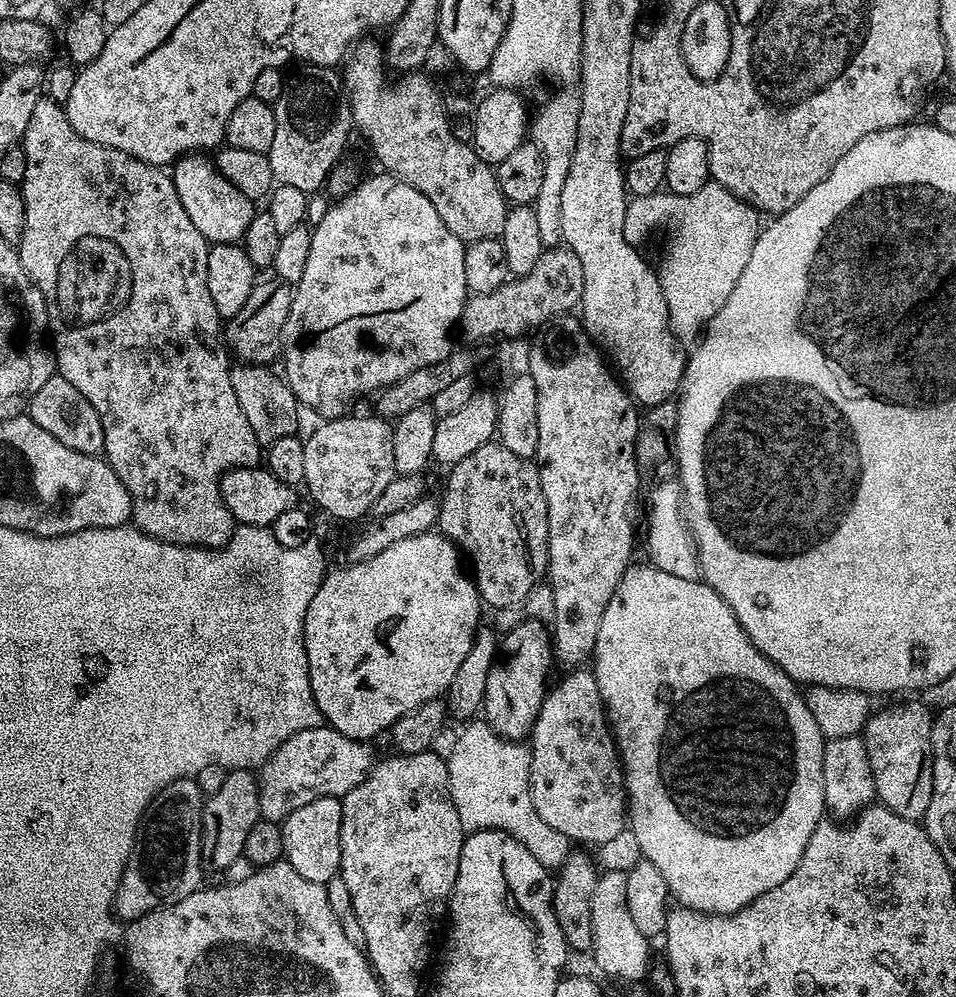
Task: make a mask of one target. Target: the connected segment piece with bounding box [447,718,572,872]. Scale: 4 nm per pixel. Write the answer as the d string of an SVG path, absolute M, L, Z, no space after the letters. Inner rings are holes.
M476 718L459 731L455 749L447 761L451 801L466 834L498 829L522 842L549 872L564 864L572 851L572 841L547 825L534 807L529 782L532 751L525 743L505 739L486 720Z

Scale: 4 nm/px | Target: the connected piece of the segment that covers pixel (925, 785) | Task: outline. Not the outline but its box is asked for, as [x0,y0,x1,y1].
[863,698,932,821]

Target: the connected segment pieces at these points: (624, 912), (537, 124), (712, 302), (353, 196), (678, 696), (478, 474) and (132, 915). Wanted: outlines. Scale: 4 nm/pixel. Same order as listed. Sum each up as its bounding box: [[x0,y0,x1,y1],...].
[[591,871,650,980],[530,91,578,246],[624,188,762,341],[282,170,470,418],[594,563,826,916],[438,442,548,609],[114,778,206,922]]

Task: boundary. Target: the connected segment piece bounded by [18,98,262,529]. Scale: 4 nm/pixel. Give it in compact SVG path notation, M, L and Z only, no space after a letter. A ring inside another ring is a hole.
M42 98L34 106L34 114L30 114L30 126L26 126L26 134L22 137L22 147L26 154L26 178L22 185L26 222L18 251L26 276L36 285L37 293L41 297L44 295L42 308L50 329L54 368L59 376L70 382L70 386L74 386L74 390L78 390L78 394L82 394L82 398L86 398L86 402L90 402L90 406L94 406L94 410L98 410L98 418L102 418L104 431L103 455L130 494L131 523L139 529L142 526L148 529L148 492L154 490L154 478L164 472L164 460L168 460L168 456L172 456L176 448L180 448L180 456L184 456L184 452L196 452L196 460L200 460L200 464L204 464L208 472L221 465L255 468L262 460L261 445L254 438L254 430L250 430L250 422L246 422L246 414L242 414L242 406L238 406L234 386L230 386L230 363L224 357L225 349L222 347L222 317L218 314L214 298L210 298L210 290L206 286L206 262L210 242L205 236L198 234L198 226L190 222L190 214L186 214L182 198L178 198L178 190L171 175L163 167L147 164L130 154L122 154L122 150L114 150L110 146L102 146L98 142L82 138L82 134L78 134L74 126L70 126L63 107L53 100Z

